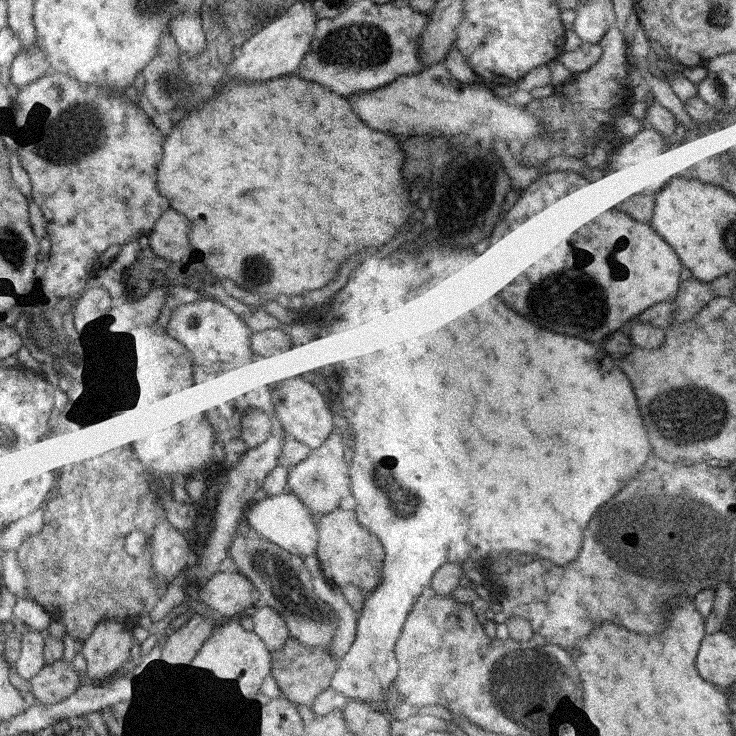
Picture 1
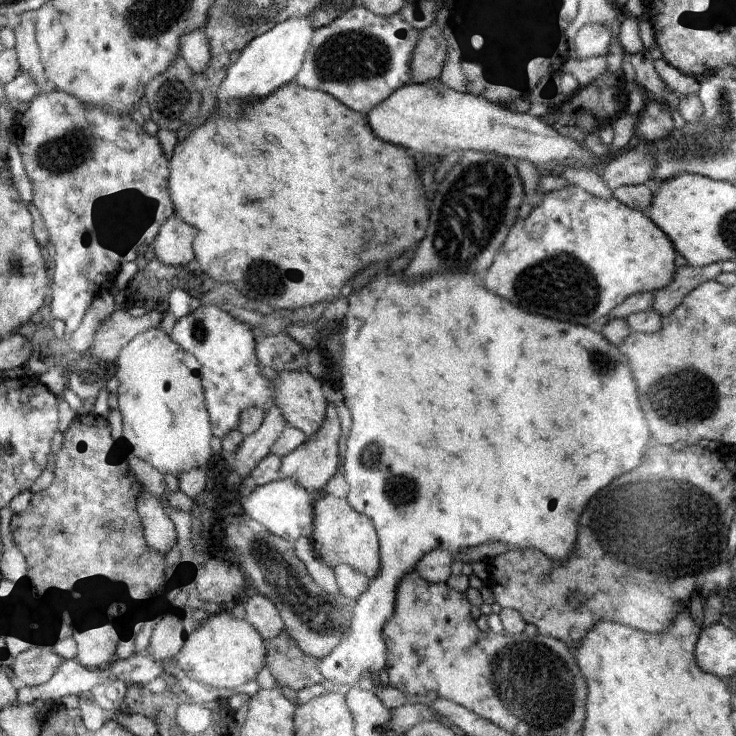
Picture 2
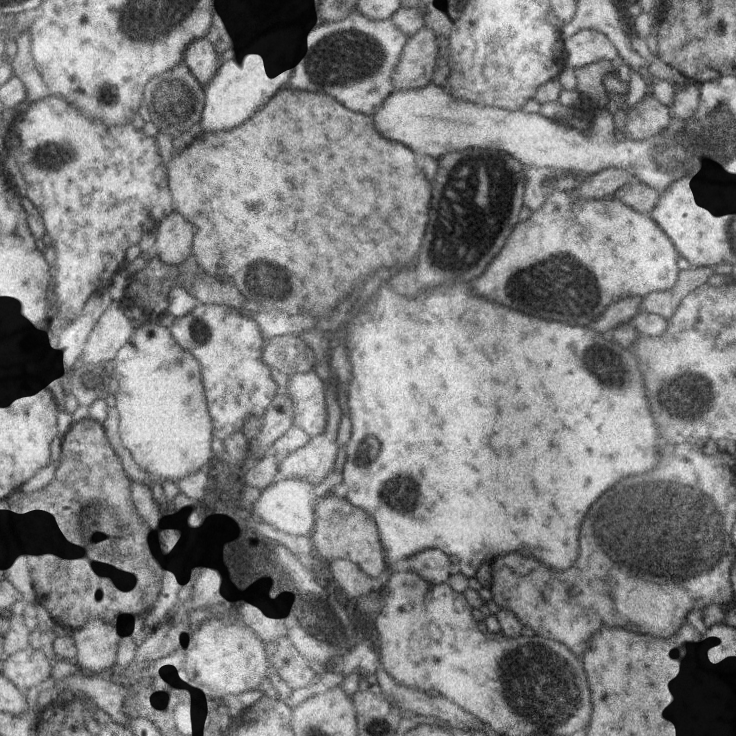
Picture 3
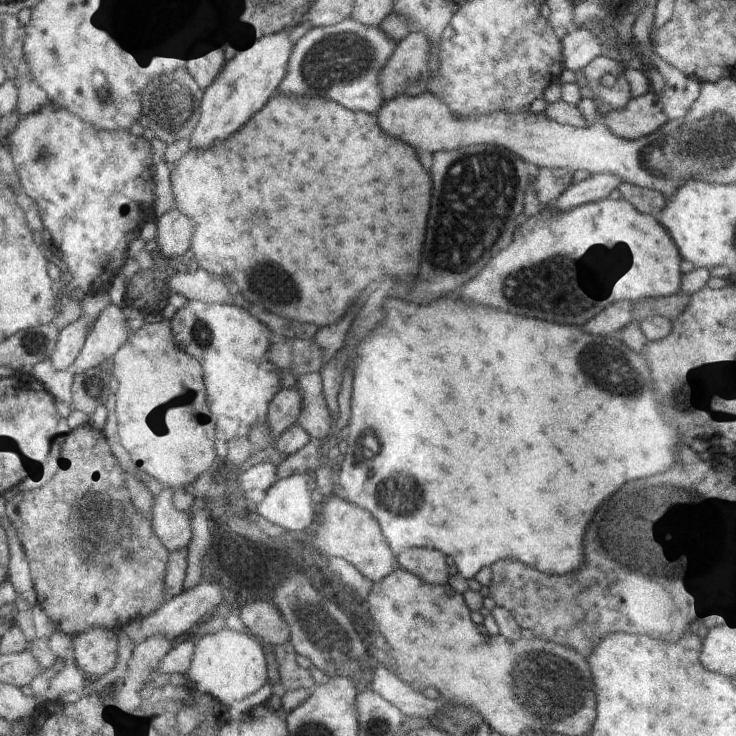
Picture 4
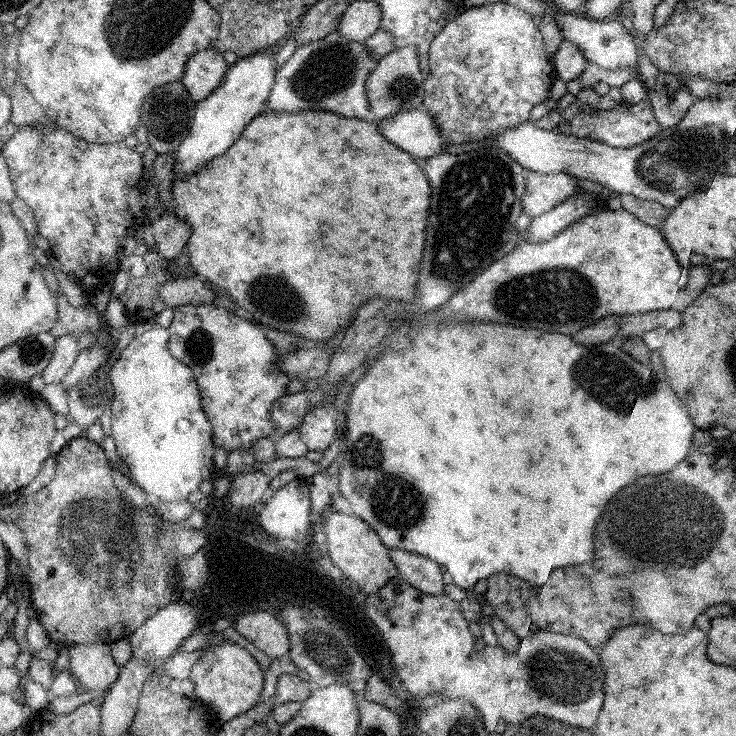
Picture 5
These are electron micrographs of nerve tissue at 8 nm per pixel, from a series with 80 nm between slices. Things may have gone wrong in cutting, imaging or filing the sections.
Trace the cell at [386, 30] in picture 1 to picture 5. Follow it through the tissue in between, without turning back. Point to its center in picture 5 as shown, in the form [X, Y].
[330, 75]

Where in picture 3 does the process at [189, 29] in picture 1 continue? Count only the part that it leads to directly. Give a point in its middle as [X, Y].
[202, 59]

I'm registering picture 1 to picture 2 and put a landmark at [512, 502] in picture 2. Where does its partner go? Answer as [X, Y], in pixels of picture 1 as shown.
[519, 517]

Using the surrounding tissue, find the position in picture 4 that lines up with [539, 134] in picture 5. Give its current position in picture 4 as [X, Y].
[542, 125]

